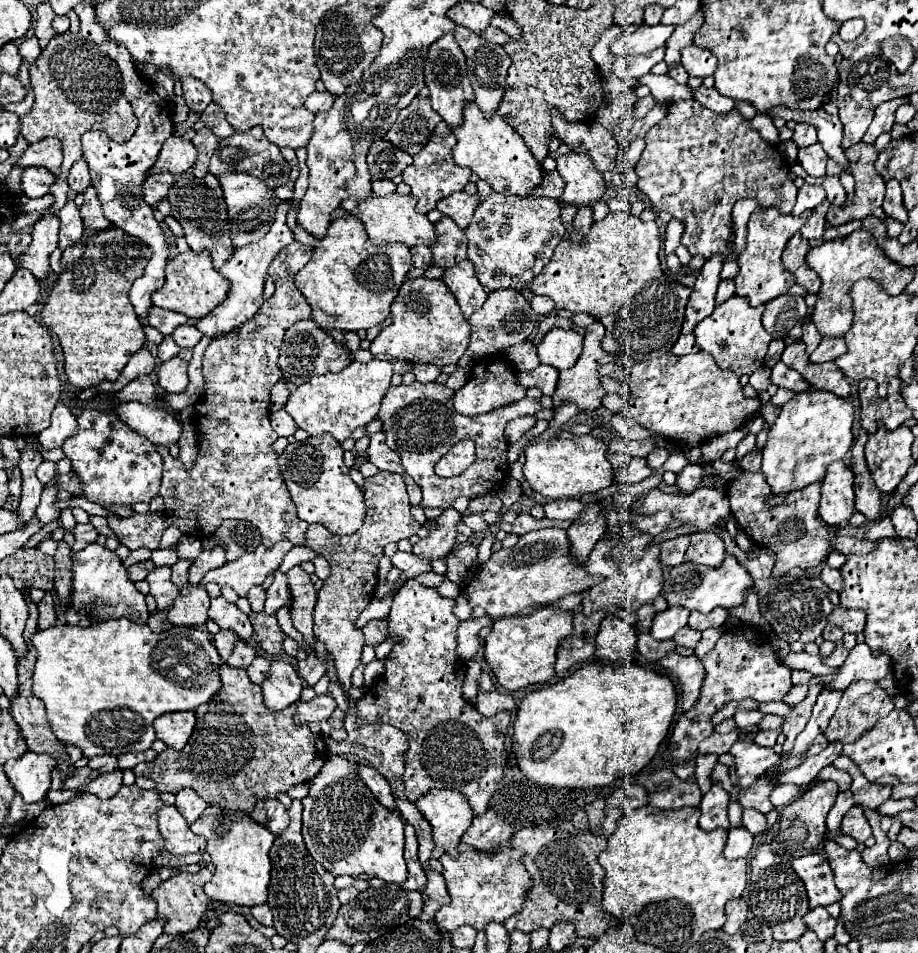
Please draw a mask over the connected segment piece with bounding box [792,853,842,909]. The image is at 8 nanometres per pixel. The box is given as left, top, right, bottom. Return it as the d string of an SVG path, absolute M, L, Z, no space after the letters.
M820 853L802 855L792 863L792 867L804 881L810 909L818 905L826 907L842 899L838 887L834 885L834 875L832 875L826 855L820 855Z

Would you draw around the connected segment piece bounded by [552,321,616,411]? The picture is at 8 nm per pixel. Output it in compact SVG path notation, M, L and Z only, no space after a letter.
M596 321L592 323L586 333L584 333L584 351L580 355L580 359L576 361L576 365L572 369L566 369L566 371L560 371L560 379L558 379L558 387L556 387L556 393L554 393L554 407L560 407L560 403L566 403L566 401L574 401L578 403L580 411L584 409L598 409L602 405L602 397L606 395L602 385L600 385L600 373L598 373L598 367L604 365L604 363L614 363L616 361L616 355L612 353L606 353L600 345L602 341L602 323Z

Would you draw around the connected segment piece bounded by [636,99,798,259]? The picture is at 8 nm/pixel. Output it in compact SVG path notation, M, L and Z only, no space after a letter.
M696 99L668 105L666 117L646 133L646 149L640 163L636 165L636 171L640 177L638 189L648 195L654 210L666 211L674 219L682 221L682 245L686 245L692 255L702 255L704 259L728 251L728 241L732 235L730 215L738 199L754 197L762 207L778 207L780 213L788 215L796 203L798 193L798 187L790 179L788 163L782 159L780 151L772 143L766 143L738 109L732 109L728 115L716 115L714 111L708 111L704 105L696 103Z

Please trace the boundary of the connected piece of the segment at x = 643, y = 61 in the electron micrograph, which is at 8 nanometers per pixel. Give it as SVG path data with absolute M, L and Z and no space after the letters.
M660 47L648 55L638 55L638 57L614 57L612 73L624 81L638 79L638 77L650 73L650 69L656 63L660 63L662 59L664 59L664 47Z

